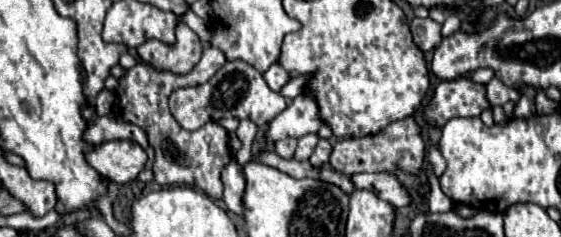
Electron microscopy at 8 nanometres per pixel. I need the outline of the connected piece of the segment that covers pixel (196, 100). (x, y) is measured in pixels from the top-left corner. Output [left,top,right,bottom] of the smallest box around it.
[169,60,287,130]

